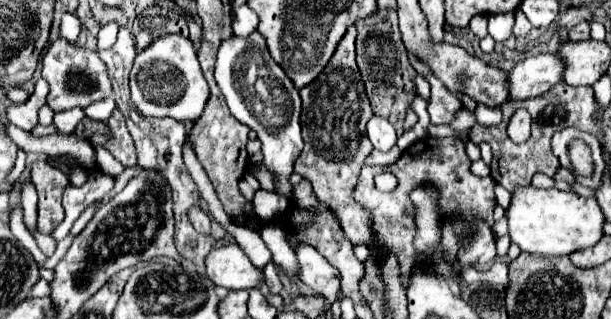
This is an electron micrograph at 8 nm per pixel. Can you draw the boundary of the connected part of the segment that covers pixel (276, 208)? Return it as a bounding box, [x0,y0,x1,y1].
[253,190,289,220]

